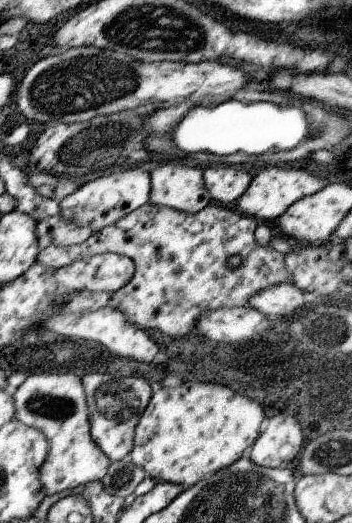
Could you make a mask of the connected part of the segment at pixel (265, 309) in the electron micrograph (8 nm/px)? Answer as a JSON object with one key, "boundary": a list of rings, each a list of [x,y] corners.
{"boundary":[[[287,281],[251,295],[247,301],[247,307],[257,309],[267,317],[269,315],[287,317],[287,315],[293,315],[295,311],[303,311],[305,301],[303,301],[303,291],[291,281]]]}

